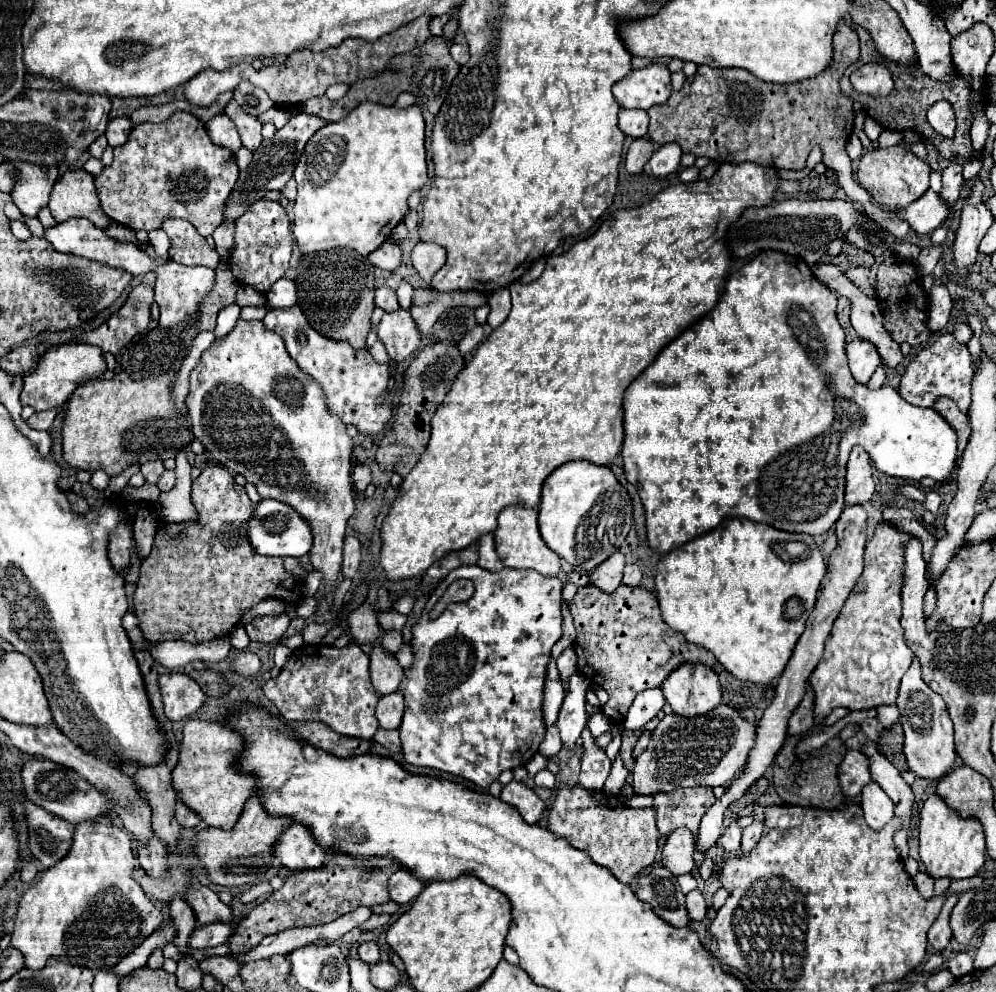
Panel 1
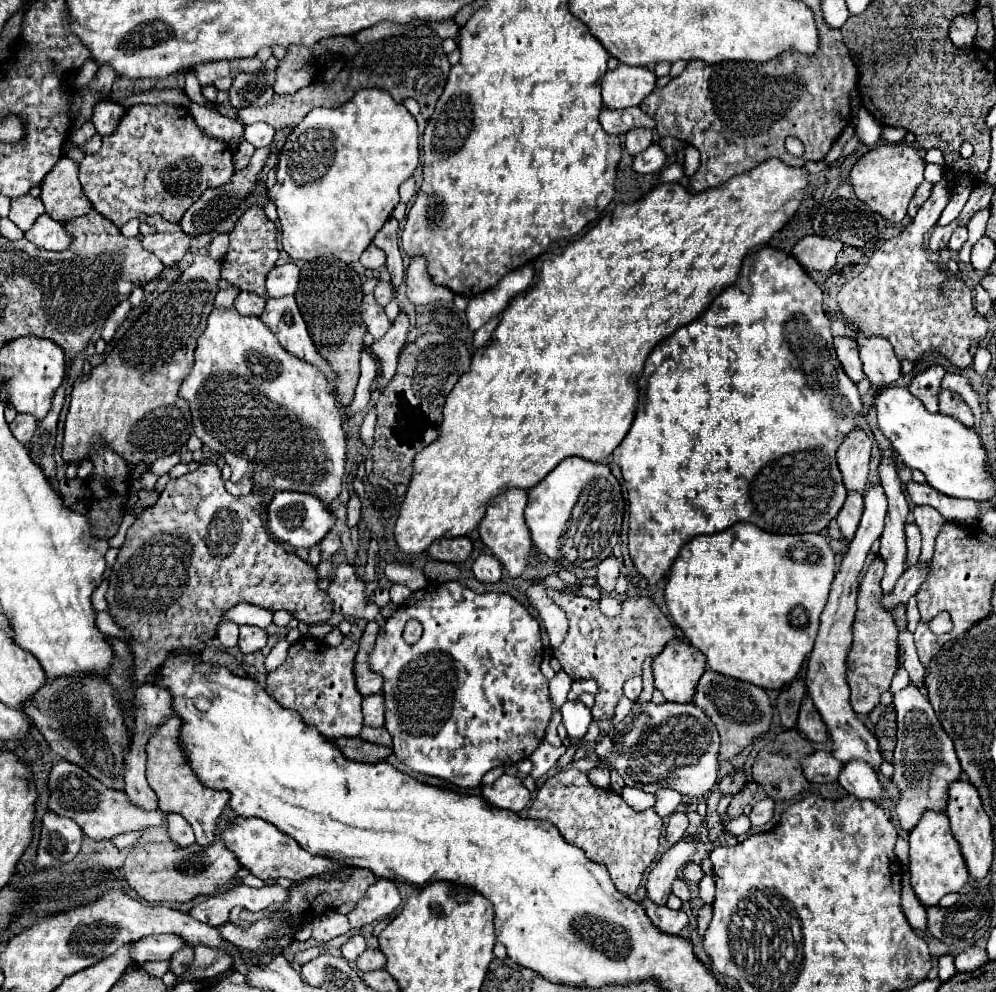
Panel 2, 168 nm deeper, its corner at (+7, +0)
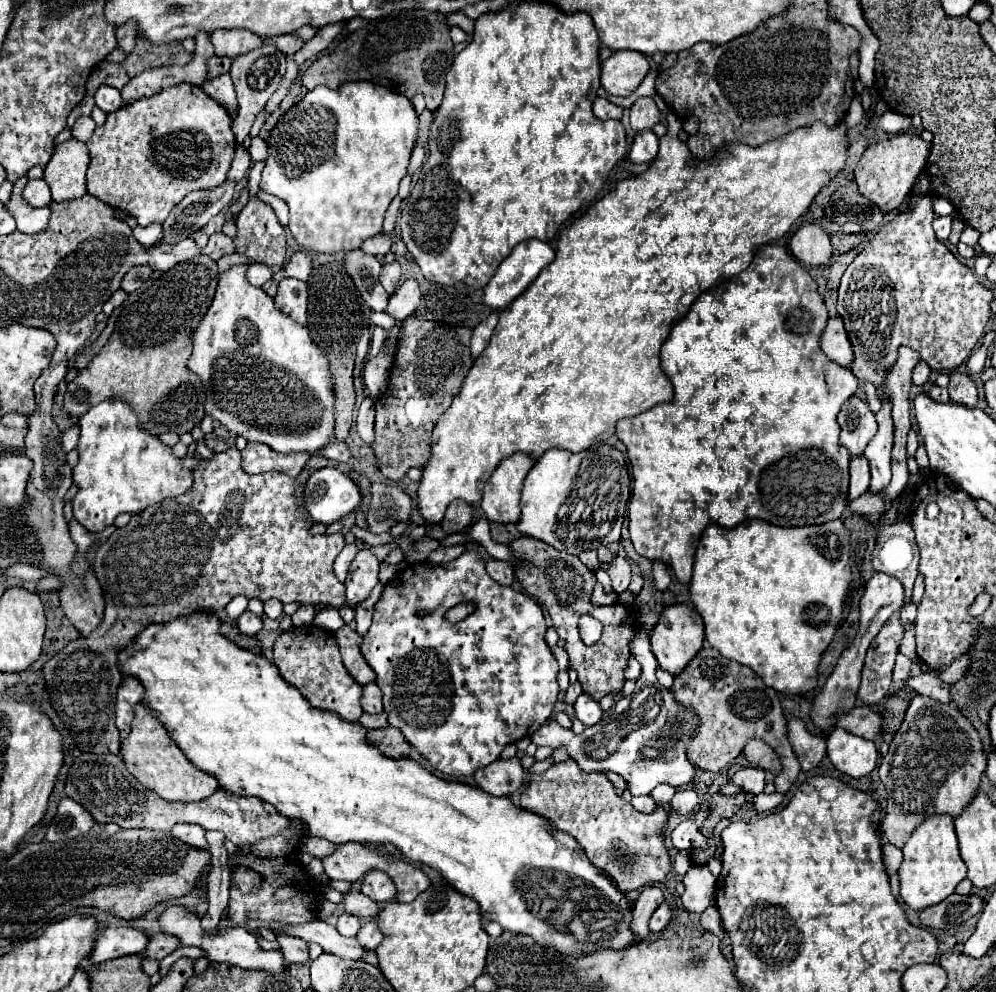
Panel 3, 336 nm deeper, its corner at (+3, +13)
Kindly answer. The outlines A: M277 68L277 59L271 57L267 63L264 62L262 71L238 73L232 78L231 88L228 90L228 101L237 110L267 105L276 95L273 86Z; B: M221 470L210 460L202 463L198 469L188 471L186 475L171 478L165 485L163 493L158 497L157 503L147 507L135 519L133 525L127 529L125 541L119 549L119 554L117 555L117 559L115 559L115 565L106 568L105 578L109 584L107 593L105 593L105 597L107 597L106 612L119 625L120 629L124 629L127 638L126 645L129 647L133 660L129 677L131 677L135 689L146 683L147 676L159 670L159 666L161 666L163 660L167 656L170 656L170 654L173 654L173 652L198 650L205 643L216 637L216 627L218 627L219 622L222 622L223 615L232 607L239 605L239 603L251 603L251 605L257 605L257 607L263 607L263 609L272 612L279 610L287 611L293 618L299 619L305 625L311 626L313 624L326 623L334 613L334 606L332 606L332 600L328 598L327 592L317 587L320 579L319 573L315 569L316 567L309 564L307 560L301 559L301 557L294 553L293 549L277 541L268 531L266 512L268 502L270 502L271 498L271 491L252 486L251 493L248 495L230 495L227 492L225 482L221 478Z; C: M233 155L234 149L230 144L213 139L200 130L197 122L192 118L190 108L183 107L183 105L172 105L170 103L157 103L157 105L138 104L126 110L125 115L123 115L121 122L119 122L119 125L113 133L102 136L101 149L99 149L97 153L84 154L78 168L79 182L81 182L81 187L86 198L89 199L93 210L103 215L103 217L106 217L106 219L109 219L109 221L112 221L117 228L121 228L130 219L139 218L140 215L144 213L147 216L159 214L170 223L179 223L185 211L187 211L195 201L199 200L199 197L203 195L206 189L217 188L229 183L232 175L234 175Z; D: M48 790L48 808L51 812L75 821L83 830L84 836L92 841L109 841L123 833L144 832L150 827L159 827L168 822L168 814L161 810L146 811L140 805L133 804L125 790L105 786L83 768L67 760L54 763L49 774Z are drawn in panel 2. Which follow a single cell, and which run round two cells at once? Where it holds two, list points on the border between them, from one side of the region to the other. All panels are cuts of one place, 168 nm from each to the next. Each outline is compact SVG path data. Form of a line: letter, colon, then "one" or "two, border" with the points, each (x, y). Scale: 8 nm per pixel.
A: one
B: one
C: one
D: one

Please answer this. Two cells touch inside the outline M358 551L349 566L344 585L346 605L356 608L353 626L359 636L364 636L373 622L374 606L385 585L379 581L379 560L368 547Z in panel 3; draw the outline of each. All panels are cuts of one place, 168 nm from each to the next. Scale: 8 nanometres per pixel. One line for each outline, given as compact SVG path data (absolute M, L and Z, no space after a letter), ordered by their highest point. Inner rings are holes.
M368 547L358 550L349 566L345 585L346 605L357 608L380 583L380 562Z
M379 583L373 590L371 590L371 594L367 600L363 600L361 604L356 608L355 620L354 620L354 628L355 631L359 634L359 636L364 636L369 631L369 627L372 624L373 620L373 612L375 604L378 602L379 598L383 594L385 585Z

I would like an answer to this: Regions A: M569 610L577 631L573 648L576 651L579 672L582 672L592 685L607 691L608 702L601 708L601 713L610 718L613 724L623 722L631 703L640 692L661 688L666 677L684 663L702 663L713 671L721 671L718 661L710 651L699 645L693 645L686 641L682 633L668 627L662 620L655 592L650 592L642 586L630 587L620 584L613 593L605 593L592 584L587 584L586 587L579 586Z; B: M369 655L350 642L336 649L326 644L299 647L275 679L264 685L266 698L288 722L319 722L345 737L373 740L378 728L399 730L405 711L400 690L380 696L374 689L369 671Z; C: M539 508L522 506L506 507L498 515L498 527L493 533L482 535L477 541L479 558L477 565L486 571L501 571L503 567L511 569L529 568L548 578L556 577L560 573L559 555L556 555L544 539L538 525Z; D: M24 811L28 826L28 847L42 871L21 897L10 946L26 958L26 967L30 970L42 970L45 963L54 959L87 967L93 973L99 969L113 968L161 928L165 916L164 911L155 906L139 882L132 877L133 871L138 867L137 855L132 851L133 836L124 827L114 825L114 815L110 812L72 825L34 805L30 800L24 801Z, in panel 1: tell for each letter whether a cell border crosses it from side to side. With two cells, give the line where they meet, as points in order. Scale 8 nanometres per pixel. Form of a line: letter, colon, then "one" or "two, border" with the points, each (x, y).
A: one
B: two, border (381, 696), (374, 709), (374, 714), (380, 727)
C: two, border (493, 533), (495, 552), (504, 566)
D: two, border (74, 825), (70, 846), (65, 855), (52, 865), (42, 869)

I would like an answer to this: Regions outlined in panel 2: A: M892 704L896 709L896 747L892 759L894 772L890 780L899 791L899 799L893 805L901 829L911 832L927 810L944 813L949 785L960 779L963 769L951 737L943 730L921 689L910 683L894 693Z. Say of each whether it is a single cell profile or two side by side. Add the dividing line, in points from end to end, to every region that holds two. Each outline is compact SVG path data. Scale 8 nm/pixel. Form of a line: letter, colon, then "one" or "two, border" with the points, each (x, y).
A: one

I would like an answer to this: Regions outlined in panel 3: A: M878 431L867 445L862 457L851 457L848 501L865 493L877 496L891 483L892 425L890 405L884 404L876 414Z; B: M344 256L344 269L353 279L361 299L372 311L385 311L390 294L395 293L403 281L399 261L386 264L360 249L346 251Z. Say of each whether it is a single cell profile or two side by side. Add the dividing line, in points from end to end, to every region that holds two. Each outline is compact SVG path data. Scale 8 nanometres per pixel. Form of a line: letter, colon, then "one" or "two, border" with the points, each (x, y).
A: two, border (864, 454), (869, 466), (868, 492)
B: two, border (383, 263), (378, 280), (389, 294)

